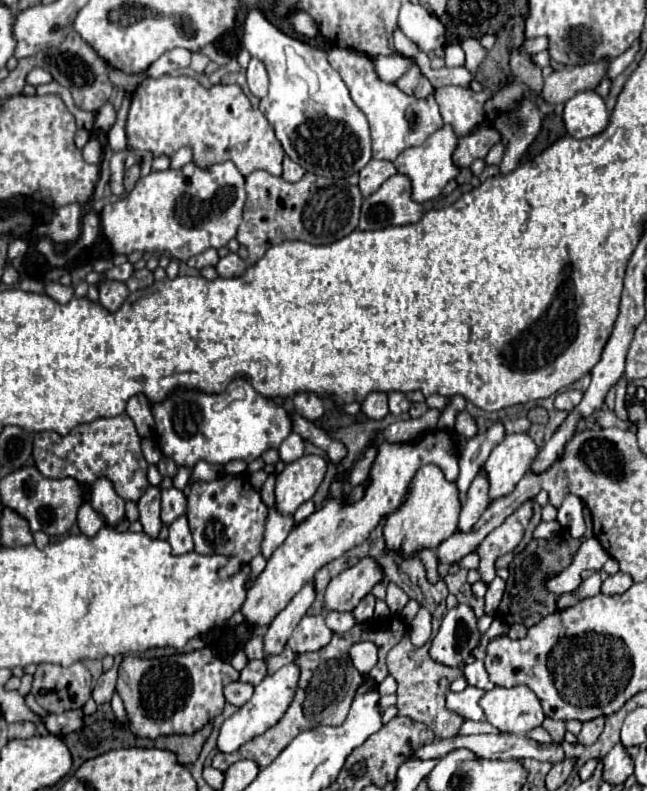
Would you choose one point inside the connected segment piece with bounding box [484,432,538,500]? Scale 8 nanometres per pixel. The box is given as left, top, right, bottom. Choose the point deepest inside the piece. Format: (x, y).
(510, 460)

